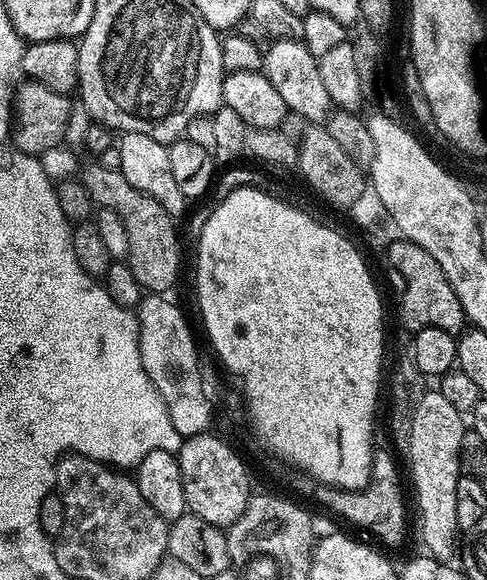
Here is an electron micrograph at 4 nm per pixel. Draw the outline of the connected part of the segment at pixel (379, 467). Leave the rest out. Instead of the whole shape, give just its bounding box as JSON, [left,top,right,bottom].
[316,450,409,547]

